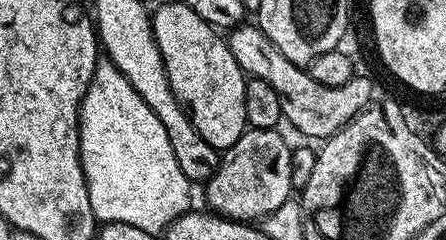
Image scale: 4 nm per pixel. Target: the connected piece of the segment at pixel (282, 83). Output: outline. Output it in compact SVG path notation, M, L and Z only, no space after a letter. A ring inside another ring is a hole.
M243 22L237 28L229 29L228 43L232 50L232 58L236 58L236 62L242 67L242 71L247 77L260 78L264 82L268 82L268 86L272 86L272 90L276 90L276 95L280 97L283 121L287 125L290 123L300 135L311 136L312 139L318 140L317 142L325 141L326 137L336 134L350 119L356 114L360 114L375 99L373 82L362 74L355 74L351 80L344 82L344 86L320 86L320 82L316 82L310 77L309 71L303 65L288 62L288 58L284 58L284 54L280 54L280 50L276 50L276 46L272 46L272 42L262 33L262 29L258 27L257 23Z

